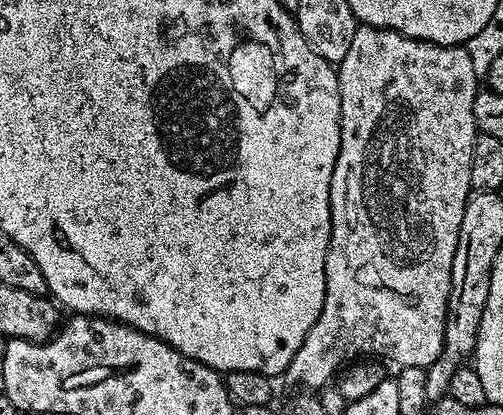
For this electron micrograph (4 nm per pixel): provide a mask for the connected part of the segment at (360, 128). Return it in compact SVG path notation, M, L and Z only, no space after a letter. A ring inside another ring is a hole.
M360 25L353 36L353 44L349 44L349 52L345 52L345 60L341 60L337 64L337 73L339 76L339 95L341 96L341 148L337 156L337 164L333 168L333 180L329 183L329 194L333 201L329 206L331 247L327 249L327 291L325 292L325 304L321 308L321 316L317 316L317 320L313 324L313 328L309 328L309 332L305 336L301 348L297 348L293 360L281 375L282 381L287 381L289 385L303 386L299 388L306 388L311 392L318 392L324 389L324 387L330 383L327 381L334 376L335 369L337 369L337 374L340 367L350 363L352 360L358 359L360 356L378 356L388 363L390 363L389 361L396 362L396 367L399 368L405 366L422 366L424 368L429 368L432 363L439 359L443 351L443 337L445 336L445 328L447 327L447 301L449 300L451 283L453 281L453 275L455 274L455 253L457 252L457 244L459 243L459 229L461 228L461 220L465 216L467 200L473 193L471 169L473 168L473 144L475 143L475 135L477 133L473 108L475 95L481 90L481 78L475 74L473 61L470 60L469 52L463 46L438 46L432 42L422 42L420 38L410 38L404 34L399 34L396 30L382 30L376 26Z

